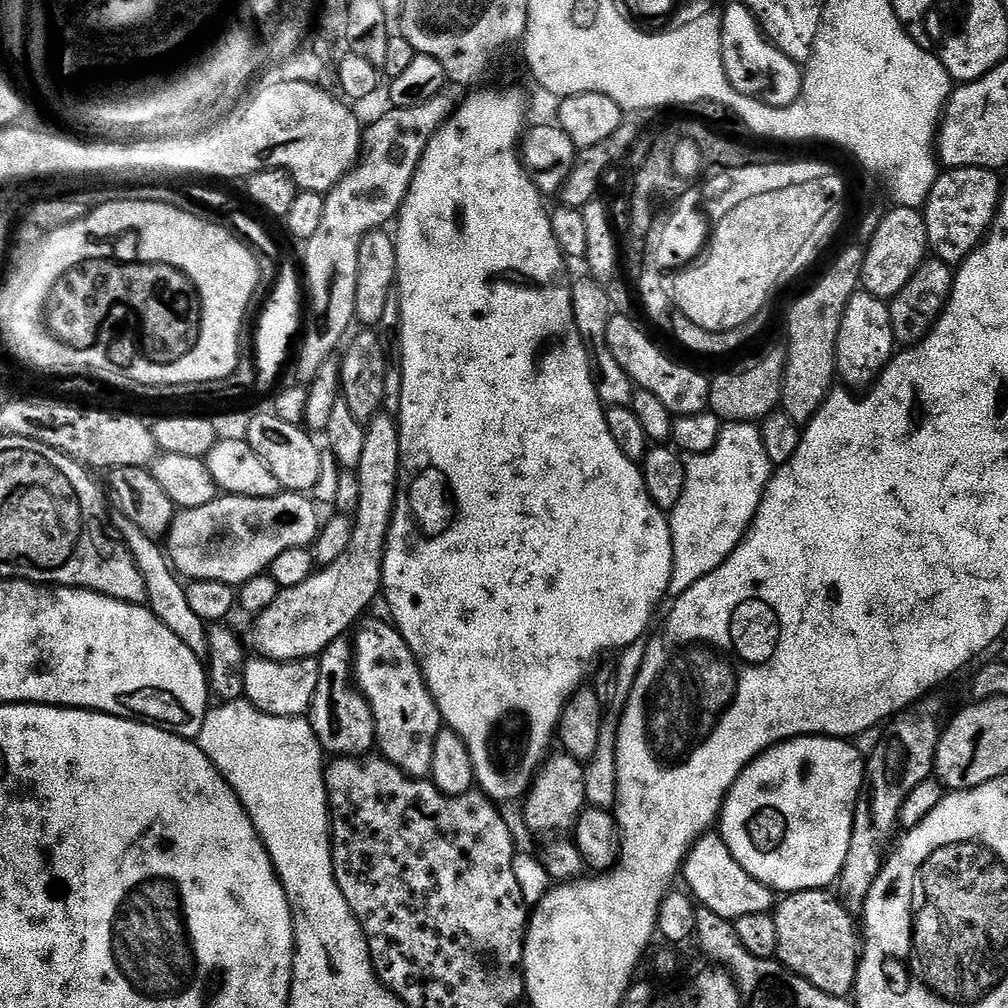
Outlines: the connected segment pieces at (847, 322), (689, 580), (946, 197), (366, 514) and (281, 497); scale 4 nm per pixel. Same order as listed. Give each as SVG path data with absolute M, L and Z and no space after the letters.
M857 290L853 292L852 297L848 299L847 306L844 308L842 326L838 334L838 346L836 347L837 377L839 377L841 381L845 380L845 382L849 384L845 384L849 389L857 390L856 388L864 387L864 389L867 389L881 379L884 369L887 368L889 362L892 361L892 357L897 351L897 348L896 335L894 334L894 326L890 318L888 304L885 303L881 297L870 294L867 290Z
M725 423L720 429L720 437L714 450L706 454L688 456L684 465L686 466L686 490L682 494L682 502L678 502L678 506L673 508L668 516L674 546L674 566L668 587L668 596L672 598L690 590L690 586L699 584L702 578L718 570L718 566L722 566L731 558L732 551L740 545L748 529L752 527L758 506L764 502L768 481L774 475L774 465L766 454L766 446L762 446L762 434L755 423Z
M954 168L937 179L922 209L928 247L935 259L959 266L984 243L1002 207L1000 180L996 176L999 175L991 168Z
M378 415L367 425L366 450L362 452L358 477L361 484L361 501L358 502L352 541L346 554L313 572L310 578L306 578L306 582L293 588L281 588L276 601L255 617L251 647L256 647L255 651L259 655L266 656L269 660L310 660L319 657L320 653L326 650L326 646L341 639L345 635L344 631L375 602L376 596L378 600L381 595L384 583L384 548L388 545L388 531L392 528L392 517L396 515L398 497L402 492L400 430L391 415Z
M285 492L275 496L254 498L253 496L217 495L215 500L206 506L185 508L177 511L166 533L166 551L173 568L181 577L193 580L221 580L224 584L239 586L250 578L261 575L271 569L274 558L278 554L286 554L286 550L295 548L312 548L320 539L322 519L311 495L303 492Z

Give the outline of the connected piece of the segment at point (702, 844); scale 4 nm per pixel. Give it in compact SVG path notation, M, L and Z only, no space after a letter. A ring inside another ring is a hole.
M718 834L701 835L700 839L687 849L686 859L682 865L682 880L683 876L685 882L688 883L687 891L694 897L697 905L718 914L718 918L723 920L734 922L738 918L743 918L745 914L769 914L778 903L777 893L767 888L762 882L755 880L750 874L746 874L742 866L738 866L734 854L730 854L730 846L726 846L726 842Z

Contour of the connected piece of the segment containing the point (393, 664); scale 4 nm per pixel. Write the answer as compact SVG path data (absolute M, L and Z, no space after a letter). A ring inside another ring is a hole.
M376 620L354 639L354 679L372 707L379 755L408 776L427 777L434 762L434 742L442 727L440 711L415 654L391 623Z

